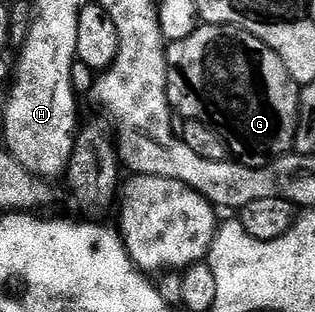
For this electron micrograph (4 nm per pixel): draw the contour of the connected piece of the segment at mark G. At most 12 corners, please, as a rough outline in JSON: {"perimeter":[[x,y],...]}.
{"perimeter":[[242,28],[168,45],[167,98],[262,168],[294,151],[299,85]]}

